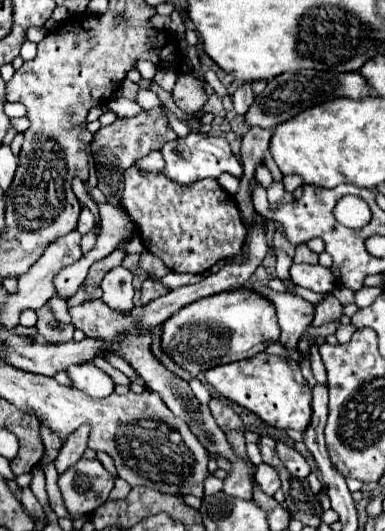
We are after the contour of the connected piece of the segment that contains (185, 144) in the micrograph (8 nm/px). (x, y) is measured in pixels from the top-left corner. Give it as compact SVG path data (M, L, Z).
M189 134L185 138L171 140L163 146L163 158L165 158L165 174L177 182L177 184L191 184L201 178L217 178L223 172L229 172L235 178L243 176L243 166L235 158L235 154L229 148L229 142L225 136L219 134Z

